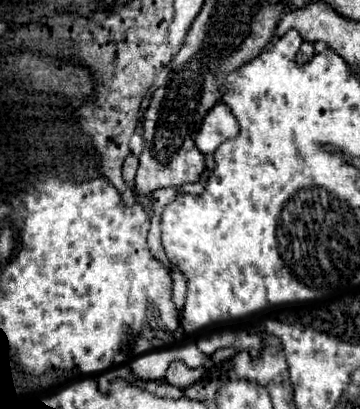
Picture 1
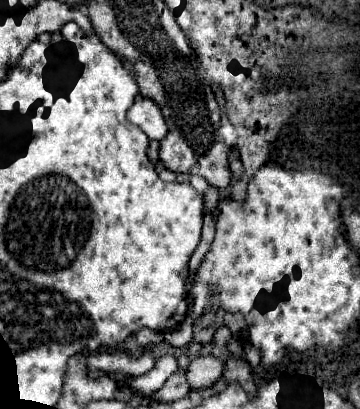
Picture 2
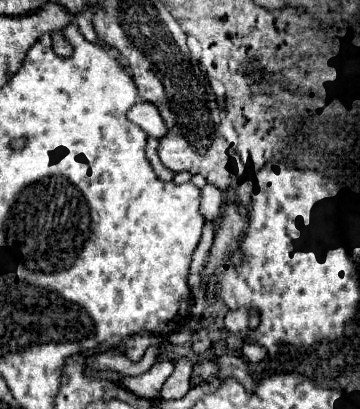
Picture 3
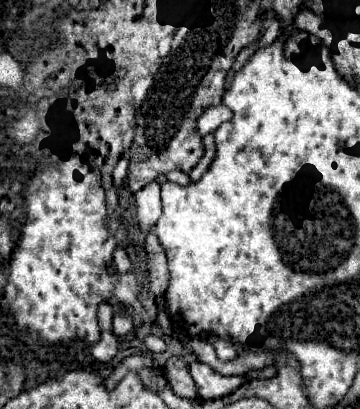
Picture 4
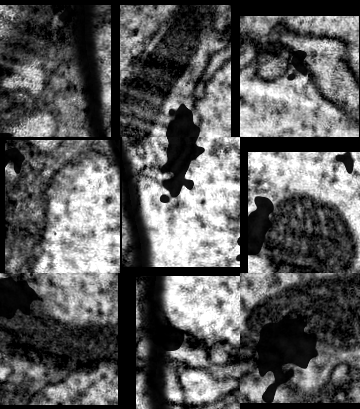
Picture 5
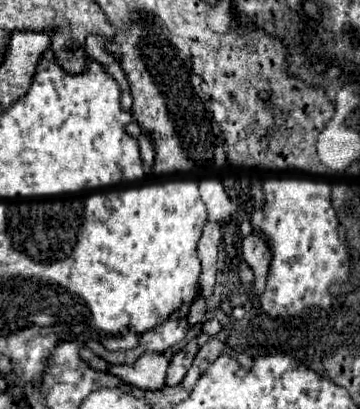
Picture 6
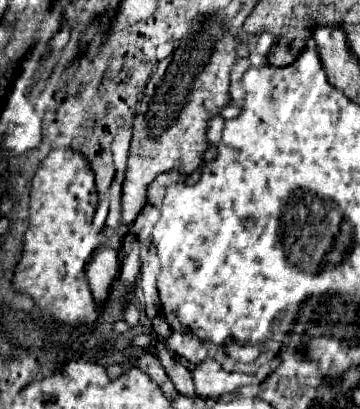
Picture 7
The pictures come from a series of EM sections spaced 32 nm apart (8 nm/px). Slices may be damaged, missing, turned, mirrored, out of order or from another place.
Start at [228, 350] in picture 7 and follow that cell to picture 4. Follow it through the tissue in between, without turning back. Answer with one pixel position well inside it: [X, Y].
[224, 351]

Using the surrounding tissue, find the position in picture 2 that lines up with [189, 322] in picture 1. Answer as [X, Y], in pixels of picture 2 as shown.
[178, 303]

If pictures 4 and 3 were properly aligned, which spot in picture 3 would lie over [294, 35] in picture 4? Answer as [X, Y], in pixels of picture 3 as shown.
[65, 35]

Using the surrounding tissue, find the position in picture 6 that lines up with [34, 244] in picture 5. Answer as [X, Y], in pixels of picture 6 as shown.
[343, 223]

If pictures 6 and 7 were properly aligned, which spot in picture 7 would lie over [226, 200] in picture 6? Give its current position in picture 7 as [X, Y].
[133, 222]

